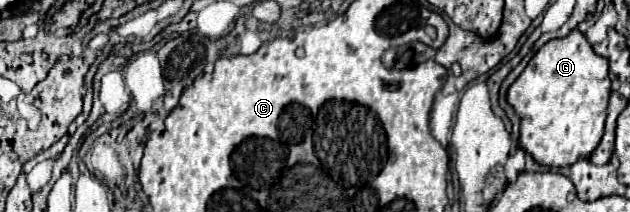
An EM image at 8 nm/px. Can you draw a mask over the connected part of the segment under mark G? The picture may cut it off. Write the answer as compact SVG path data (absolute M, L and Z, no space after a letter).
M572 31L568 37L548 41L508 89L508 103L520 117L520 147L528 151L540 165L548 167L566 167L578 159L588 159L604 135L606 107L612 92L608 73L608 59L596 55L580 31Z

